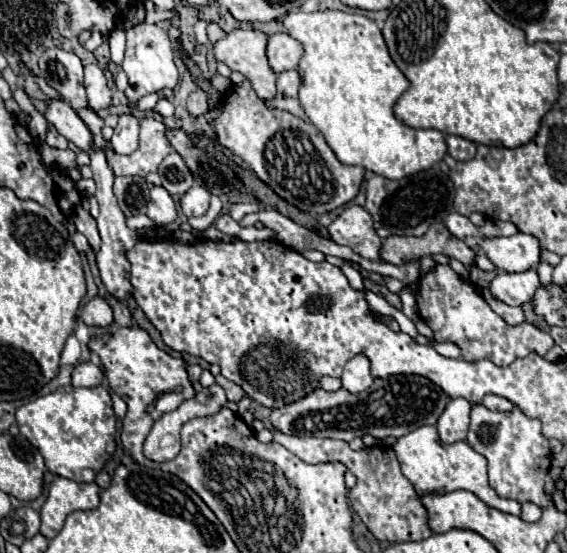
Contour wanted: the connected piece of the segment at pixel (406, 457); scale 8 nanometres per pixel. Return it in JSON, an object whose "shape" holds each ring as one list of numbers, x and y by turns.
{"shape":[[434,425,418,427,412,433,400,437,394,443,394,451,396,451,398,461,402,465,402,473,414,485,414,489,420,497,430,495,430,493,452,493,452,491,464,489,464,491,474,493,478,499,482,499,492,509,498,509,498,511,504,511,510,515,520,515,518,501,502,499,490,487,488,473,486,473,486,457,482,457,480,453,470,449,470,445,464,441,458,441,454,445,442,445]]}

